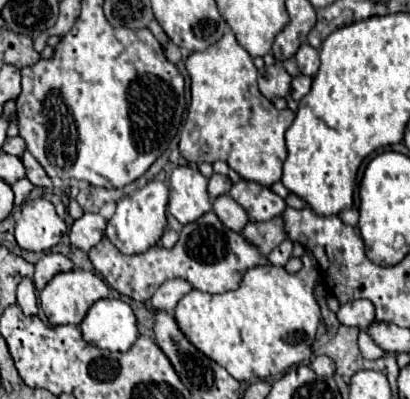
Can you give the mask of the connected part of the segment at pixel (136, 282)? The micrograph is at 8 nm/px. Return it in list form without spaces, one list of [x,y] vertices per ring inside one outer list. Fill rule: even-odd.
[[[207,212],[193,224],[183,226],[181,238],[171,250],[155,246],[145,254],[127,256],[121,254],[105,236],[95,248],[89,250],[89,258],[113,290],[137,302],[149,300],[167,278],[185,278],[187,282],[191,282],[193,288],[209,294],[237,290],[241,284],[241,276],[249,268],[269,264],[269,260],[261,254],[261,250],[255,244],[249,244],[239,232],[225,228],[213,212]]]

